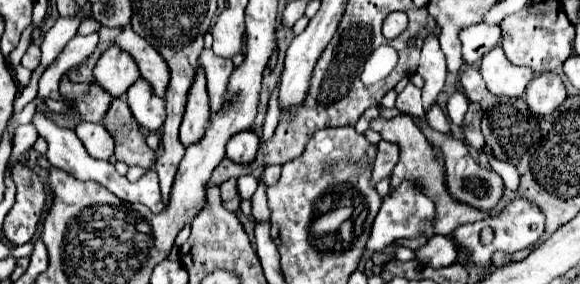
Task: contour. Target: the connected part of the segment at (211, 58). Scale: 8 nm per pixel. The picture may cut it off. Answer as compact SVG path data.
M204 49L200 55L200 63L206 71L208 79L208 97L210 97L210 109L212 112L222 111L226 98L228 77L234 71L234 65L230 59L216 57L212 49Z

